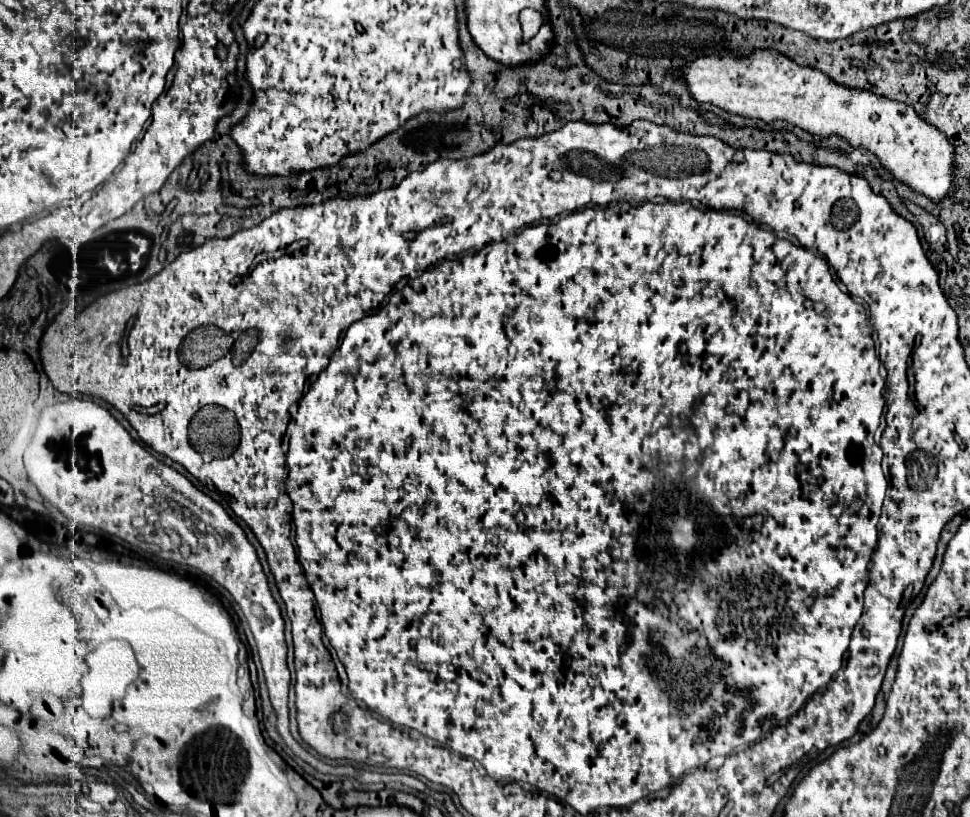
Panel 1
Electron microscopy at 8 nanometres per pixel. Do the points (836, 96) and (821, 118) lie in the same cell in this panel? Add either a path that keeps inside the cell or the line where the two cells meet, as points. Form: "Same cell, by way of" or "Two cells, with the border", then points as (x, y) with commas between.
Same cell, by way of (826, 107)

